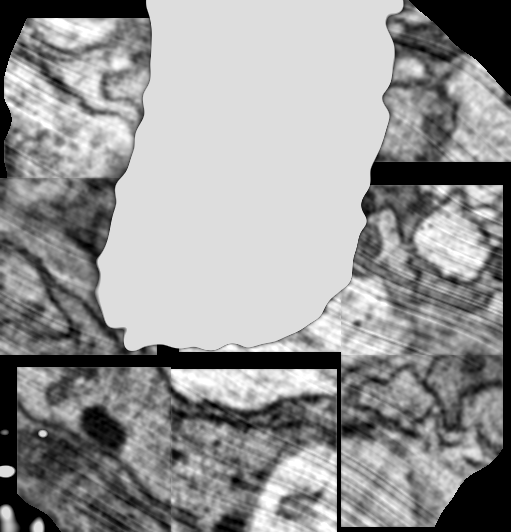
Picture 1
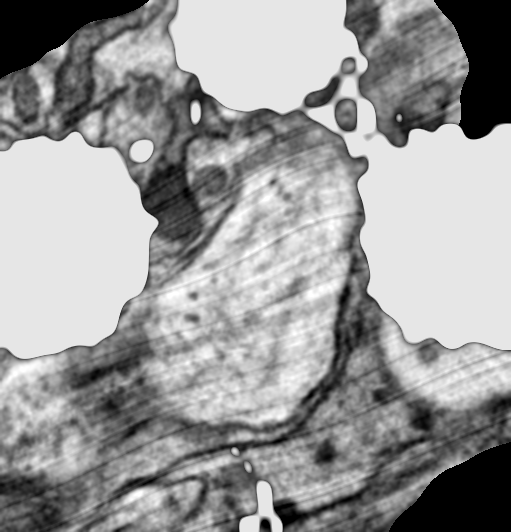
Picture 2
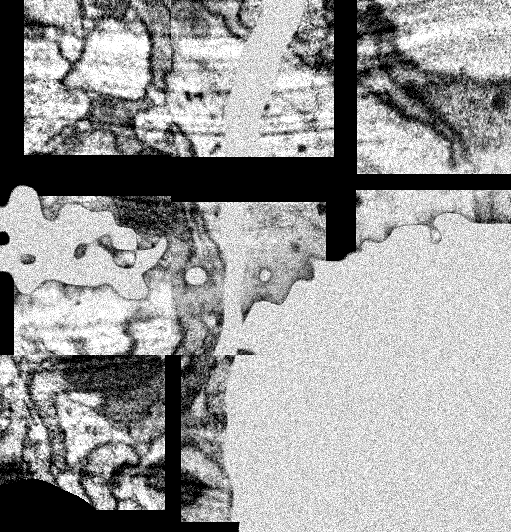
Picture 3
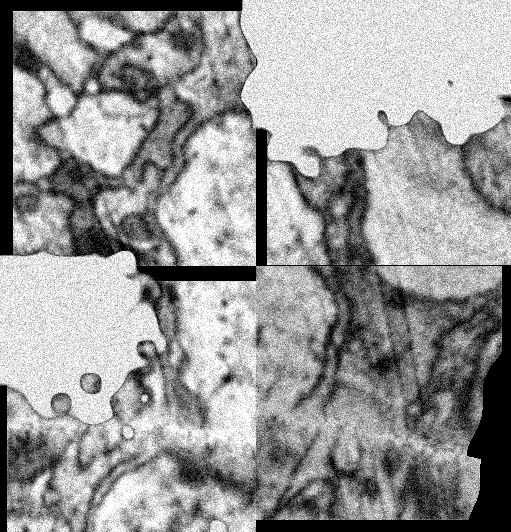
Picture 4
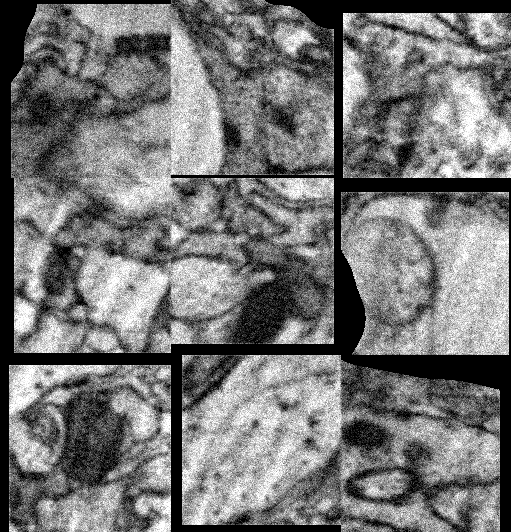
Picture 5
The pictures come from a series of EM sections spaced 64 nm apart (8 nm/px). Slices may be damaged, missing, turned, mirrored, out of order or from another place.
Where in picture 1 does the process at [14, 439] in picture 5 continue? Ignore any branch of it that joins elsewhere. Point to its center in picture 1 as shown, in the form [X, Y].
[377, 239]

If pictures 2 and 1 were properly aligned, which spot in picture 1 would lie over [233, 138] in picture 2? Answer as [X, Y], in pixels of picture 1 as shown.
[403, 249]

